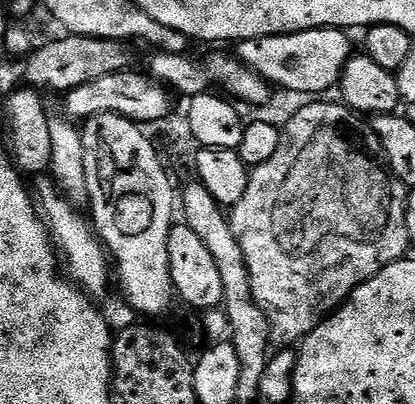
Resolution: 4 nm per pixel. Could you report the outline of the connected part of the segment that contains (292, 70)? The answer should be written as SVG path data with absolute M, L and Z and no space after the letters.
M319 27L309 31L298 33L286 33L285 35L271 35L270 37L254 37L253 39L242 39L235 44L234 54L242 60L254 73L258 73L273 88L281 87L284 91L293 91L296 95L308 95L304 97L320 97L323 91L328 91L340 82L340 74L349 59L354 54L352 39L347 30L339 27Z

